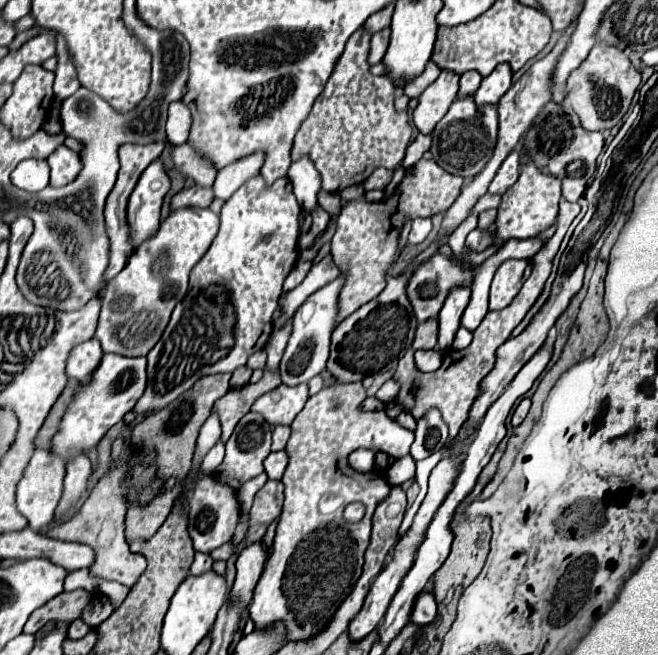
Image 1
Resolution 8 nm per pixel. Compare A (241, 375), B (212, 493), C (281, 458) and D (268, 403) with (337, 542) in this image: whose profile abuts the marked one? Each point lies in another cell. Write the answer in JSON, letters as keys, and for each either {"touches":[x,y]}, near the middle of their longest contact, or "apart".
{"A":"apart","B":"apart","C":{"touches":[287,463]},"D":{"touches":[299,411]}}

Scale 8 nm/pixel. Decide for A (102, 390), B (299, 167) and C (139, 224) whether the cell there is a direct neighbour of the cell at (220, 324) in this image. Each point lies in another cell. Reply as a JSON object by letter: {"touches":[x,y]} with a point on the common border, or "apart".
{"A":{"touches":[146,383]},"B":{"touches":[293,193]},"C":"apart"}

